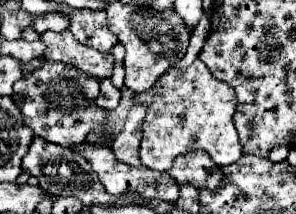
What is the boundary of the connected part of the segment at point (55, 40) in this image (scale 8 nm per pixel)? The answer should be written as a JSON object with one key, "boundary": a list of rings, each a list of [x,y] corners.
{"boundary":[[[47,32],[47,60],[69,62],[97,80],[109,78],[113,72],[113,54],[103,54],[91,46],[79,44],[71,32]]]}

